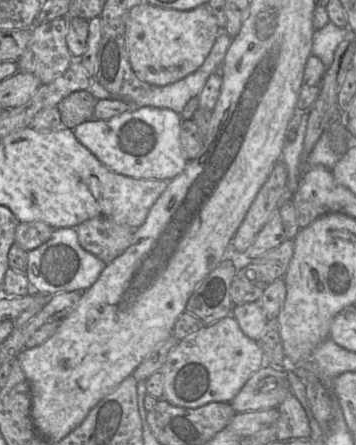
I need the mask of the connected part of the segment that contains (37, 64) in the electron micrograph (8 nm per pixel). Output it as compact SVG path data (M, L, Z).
M66 18L34 25L27 47L16 61L18 72L33 74L41 85L62 75L72 62L72 55L66 43L67 32Z

